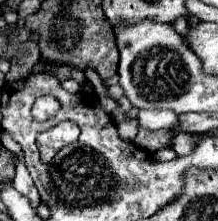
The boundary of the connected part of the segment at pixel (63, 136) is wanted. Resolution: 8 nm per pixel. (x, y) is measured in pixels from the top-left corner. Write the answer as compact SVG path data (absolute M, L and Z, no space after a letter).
M61 121L59 125L39 133L37 147L43 163L49 163L59 149L63 149L69 143L75 143L79 137L79 127L73 121Z

